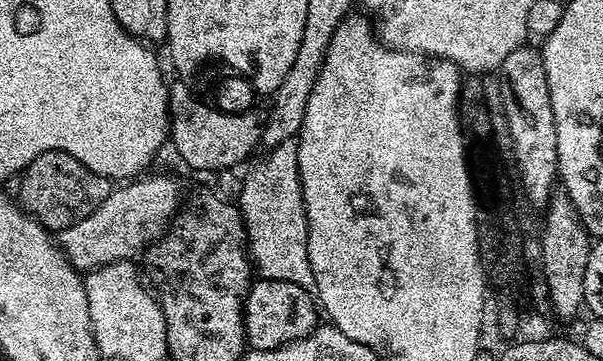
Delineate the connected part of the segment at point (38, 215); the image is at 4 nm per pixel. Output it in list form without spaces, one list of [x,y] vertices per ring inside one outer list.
[[[63,151],[40,153],[40,157],[36,157],[21,172],[21,179],[22,188],[17,198],[22,210],[51,233],[68,229],[68,225],[76,225],[76,221],[84,221],[88,213],[95,211],[108,198],[112,190],[111,180],[92,173],[92,169]]]

